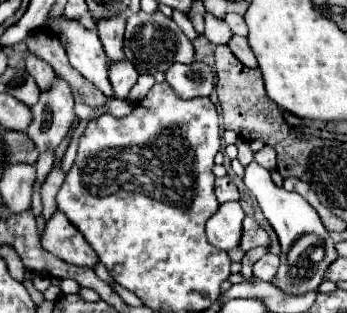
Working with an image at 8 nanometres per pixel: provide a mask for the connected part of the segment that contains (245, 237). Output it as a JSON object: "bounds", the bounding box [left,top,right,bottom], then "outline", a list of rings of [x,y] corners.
{"bounds":[240,218,268,250],"outline":[[[244,218],[242,224],[242,240],[240,240],[240,250],[250,250],[256,246],[268,246],[268,234],[258,226],[256,220],[252,218]]]}

